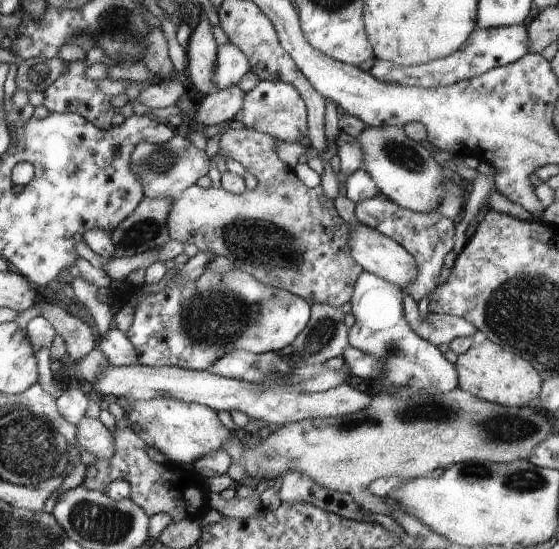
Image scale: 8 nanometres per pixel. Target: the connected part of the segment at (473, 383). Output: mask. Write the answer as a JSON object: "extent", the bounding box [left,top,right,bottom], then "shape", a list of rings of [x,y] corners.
{"extent":[455,339,542,407],"shape":[[[488,339],[475,343],[464,354],[458,355],[455,364],[459,371],[459,388],[503,407],[529,405],[532,399],[538,397],[542,388],[541,375],[528,361]]]}

